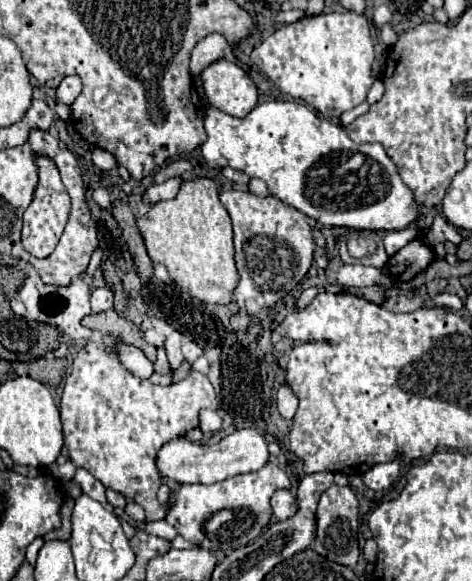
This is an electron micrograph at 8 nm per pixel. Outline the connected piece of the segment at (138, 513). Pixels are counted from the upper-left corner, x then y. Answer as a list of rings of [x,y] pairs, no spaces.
[[[128,500],[128,504],[126,504],[124,510],[126,510],[126,516],[128,516],[132,522],[142,522],[142,520],[144,520],[144,508],[142,508],[140,504]]]

